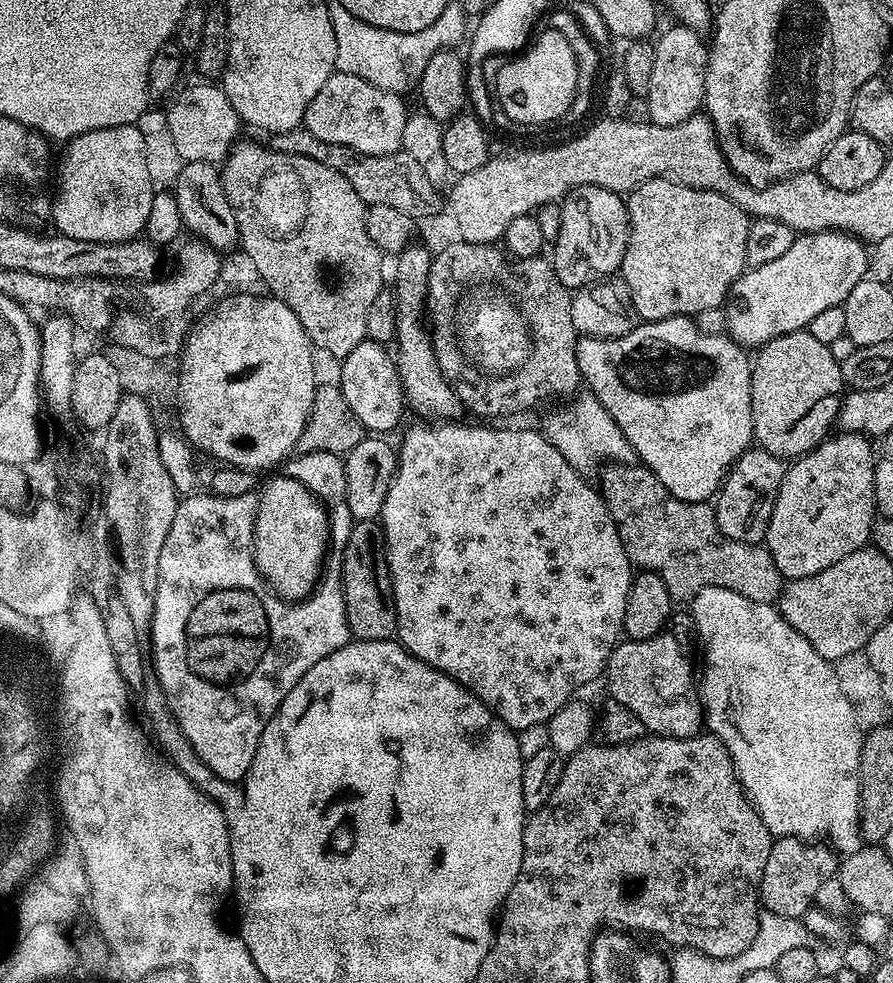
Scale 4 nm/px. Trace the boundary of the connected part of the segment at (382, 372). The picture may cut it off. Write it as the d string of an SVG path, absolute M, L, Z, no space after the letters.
M366 338L354 346L354 350L350 350L339 364L338 385L342 396L350 410L354 410L354 418L362 422L365 433L388 434L384 432L394 431L404 416L406 401L393 353L385 345Z

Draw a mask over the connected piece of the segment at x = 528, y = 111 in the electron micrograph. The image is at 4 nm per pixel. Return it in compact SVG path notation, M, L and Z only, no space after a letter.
M545 27L543 31L540 37L536 36L519 54L505 59L502 70L497 74L495 99L516 126L563 121L566 110L570 110L576 96L578 66L574 62L570 45L553 28Z

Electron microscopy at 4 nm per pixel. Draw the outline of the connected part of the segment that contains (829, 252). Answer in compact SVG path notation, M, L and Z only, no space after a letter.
M805 232L797 235L794 246L786 250L774 262L766 266L748 268L732 284L731 293L726 301L726 332L741 346L759 346L778 338L782 334L803 332L808 327L810 318L830 306L841 306L850 290L860 280L868 276L868 258L870 252L865 241L847 232Z

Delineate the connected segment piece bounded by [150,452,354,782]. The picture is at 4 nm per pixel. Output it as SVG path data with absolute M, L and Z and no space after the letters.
M326 452L296 454L287 461L286 474L290 479L296 479L302 486L308 488L324 505L328 514L330 547L327 549L322 575L316 587L303 600L295 602L284 600L283 597L273 592L256 568L252 553L252 535L255 532L255 516L259 508L260 497L255 491L239 494L238 497L213 494L206 494L206 496L185 495L176 505L174 522L170 525L170 534L166 534L166 542L162 542L162 558L158 558L158 594L154 598L150 660L168 699L170 710L174 714L178 726L182 726L182 734L186 734L186 738L190 738L190 746L194 746L198 758L202 758L202 762L206 762L206 766L210 766L210 770L214 770L214 774L218 774L218 778L229 782L243 781L246 770L250 770L250 762L254 762L254 750L258 750L258 738L262 738L262 730L266 730L266 722L270 722L270 718L274 718L278 706L282 706L282 698L286 698L286 694L290 694L290 690L294 690L298 678L302 678L302 674L306 674L306 670L310 670L310 666L314 666L314 662L322 662L322 658L326 658L326 654L334 654L334 650L342 650L342 646L346 646L350 639L346 622L346 602L342 594L342 558L346 550L346 542L350 542L350 530L354 521L350 514L350 506L346 502L344 456Z

